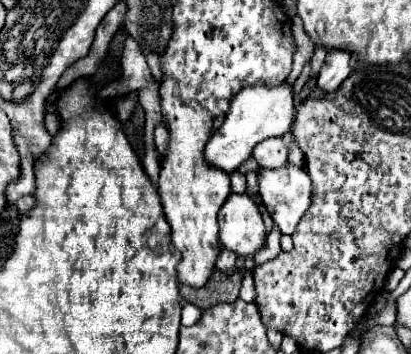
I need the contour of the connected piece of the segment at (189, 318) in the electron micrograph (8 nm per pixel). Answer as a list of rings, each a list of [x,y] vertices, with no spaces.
[[[183,304],[183,326],[191,326],[191,324],[195,324],[197,320],[199,320],[199,316],[201,316],[201,310],[197,308],[197,306],[193,306],[193,304]]]

